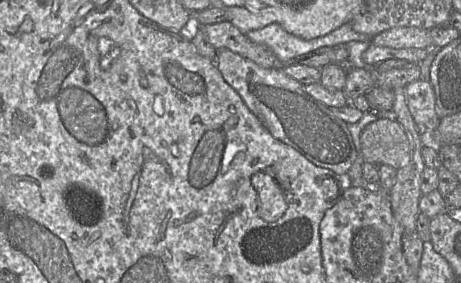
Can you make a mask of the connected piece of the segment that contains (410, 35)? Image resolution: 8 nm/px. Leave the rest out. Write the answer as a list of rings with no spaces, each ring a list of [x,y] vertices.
[[[395,27],[388,29],[372,37],[370,44],[394,49],[432,49],[429,30],[416,27]]]

